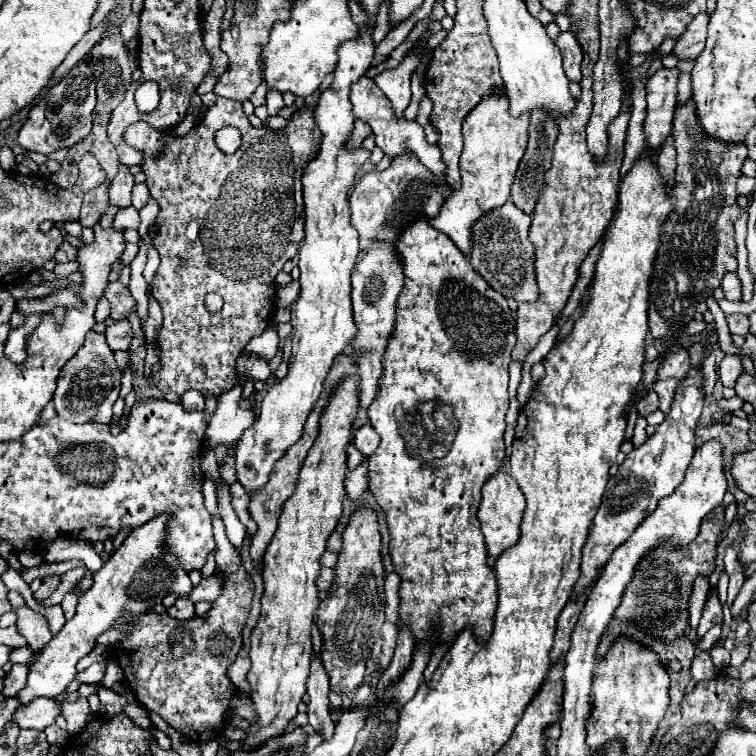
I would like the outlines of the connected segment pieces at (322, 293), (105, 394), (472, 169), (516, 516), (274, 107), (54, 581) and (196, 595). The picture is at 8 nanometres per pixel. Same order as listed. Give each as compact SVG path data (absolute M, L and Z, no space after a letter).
M349 3L353 21L361 27L359 39L347 41L337 49L339 63L335 67L335 79L329 89L325 89L315 107L315 121L323 133L319 155L303 171L303 197L305 197L305 239L299 247L299 269L301 269L301 293L295 301L295 331L293 331L293 351L289 357L287 377L275 381L263 395L259 415L247 431L243 431L237 447L237 481L245 487L251 497L255 491L265 487L269 481L277 459L281 459L287 449L301 439L305 421L315 407L323 383L337 355L345 353L351 345L353 335L357 335L357 325L351 313L351 269L359 253L359 235L349 223L349 201L347 193L353 183L357 169L369 159L371 151L357 149L345 151L343 143L353 129L353 113L349 101L349 85L361 79L375 53L371 41L373 23L363 13L357 3Z
M89 331L83 347L61 369L61 375L57 379L57 389L55 389L55 401L53 401L55 411L59 417L69 419L71 423L87 423L87 421L109 423L113 417L111 413L113 403L119 399L119 387L121 387L121 371L117 369L105 333Z
M489 95L489 99L481 99L481 103L465 117L463 121L463 139L465 147L461 153L459 169L461 169L461 189L451 191L451 195L441 205L437 217L429 219L429 225L447 237L465 253L473 249L471 229L481 215L505 205L511 197L511 183L515 179L521 157L527 147L529 115L511 117L507 97Z
M499 471L483 485L483 499L477 515L489 557L497 559L505 549L517 545L517 539L521 537L521 519L525 515L525 497L521 495L521 489L511 475Z
M267 91L267 109L269 115L277 115L277 111L283 107L283 95L279 91Z
M45 575L45 577L43 577L43 585L39 587L39 591L33 593L33 597L35 597L37 601L49 597L49 595L57 589L59 583L61 583L61 575Z
M216 573L207 577L207 579L201 579L201 583L189 593L189 599L193 603L197 601L207 601L207 603L213 603L217 599L217 595L222 593L223 578L217 577Z

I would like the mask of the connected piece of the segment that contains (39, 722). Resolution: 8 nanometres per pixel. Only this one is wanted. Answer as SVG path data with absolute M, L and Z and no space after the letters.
M37 697L29 705L21 707L21 721L17 723L19 727L25 727L25 729L45 731L47 727L55 725L59 715L61 715L61 701Z

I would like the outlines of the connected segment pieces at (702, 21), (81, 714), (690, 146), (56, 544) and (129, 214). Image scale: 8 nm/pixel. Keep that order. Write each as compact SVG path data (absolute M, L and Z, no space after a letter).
M703 11L701 15L693 17L693 23L689 23L687 31L677 39L677 45L673 49L679 59L697 59L697 55L705 49L707 23L709 11Z
M81 685L79 687L79 699L75 701L75 703L65 703L63 707L63 717L65 717L65 721L67 721L67 731L69 733L79 733L85 725L87 725L87 717L89 717L89 703L87 703L87 697L91 695L91 693L97 693L97 689L99 689L99 685L95 687L95 685Z
M693 101L687 105L679 105L673 119L673 139L677 149L677 169L675 169L675 195L673 195L673 211L663 225L661 247L655 259L655 271L651 277L651 297L649 297L649 331L655 341L667 345L661 353L661 367L657 371L657 381L661 379L683 379L687 373L689 353L681 345L683 329L687 321L693 321L697 303L703 301L703 295L711 295L715 283L719 285L727 271L737 269L737 245L733 239L733 221L741 207L737 207L737 191L735 183L741 177L741 167L747 159L745 143L719 143L707 139L697 123Z
M61 535L61 539L53 539L53 543L49 543L49 549L45 549L43 559L45 561L79 559L91 571L99 571L103 567L101 557L95 553L91 543L85 543L83 539L65 539L63 535Z
M132 205L125 209L120 209L116 213L113 221L113 227L116 230L126 228L138 230L139 226L140 226L139 211L135 209Z

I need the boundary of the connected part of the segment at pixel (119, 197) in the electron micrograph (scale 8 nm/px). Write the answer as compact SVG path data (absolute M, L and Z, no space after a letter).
M119 165L119 173L109 183L109 201L117 207L131 205L131 189L133 189L133 173L127 165Z

